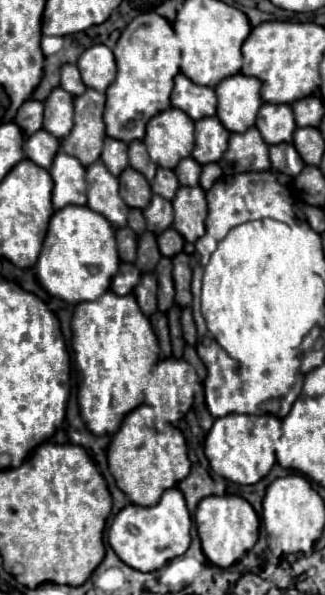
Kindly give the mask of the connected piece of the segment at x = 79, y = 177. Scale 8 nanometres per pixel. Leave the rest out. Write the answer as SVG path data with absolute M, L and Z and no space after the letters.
M58 151L50 167L50 175L54 179L54 189L52 189L54 209L72 203L86 205L86 169L76 157Z

